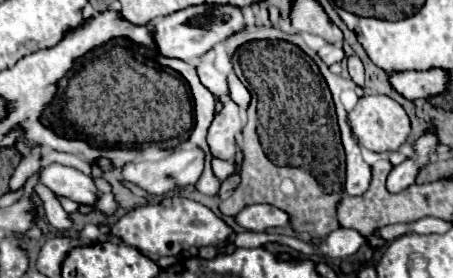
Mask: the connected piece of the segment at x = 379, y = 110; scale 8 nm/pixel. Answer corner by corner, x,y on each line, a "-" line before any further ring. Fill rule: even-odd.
362,96
354,110
348,112
348,122
358,144
372,152
394,152
398,150
410,134
410,120
406,110
388,96

